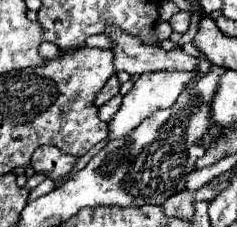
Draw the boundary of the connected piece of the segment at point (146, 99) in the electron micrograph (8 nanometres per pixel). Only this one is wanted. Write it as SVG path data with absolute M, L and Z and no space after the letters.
M159 70L159 72L145 72L139 76L139 80L135 82L135 86L131 88L131 92L123 98L123 104L119 108L119 112L115 114L113 122L109 124L109 138L107 140L115 140L115 138L123 138L127 134L133 132L133 128L139 126L141 120L145 120L147 116L151 116L155 110L163 110L167 106L171 106L177 96L181 94L181 90L199 74L199 70L191 70L191 72L181 72L181 70Z

